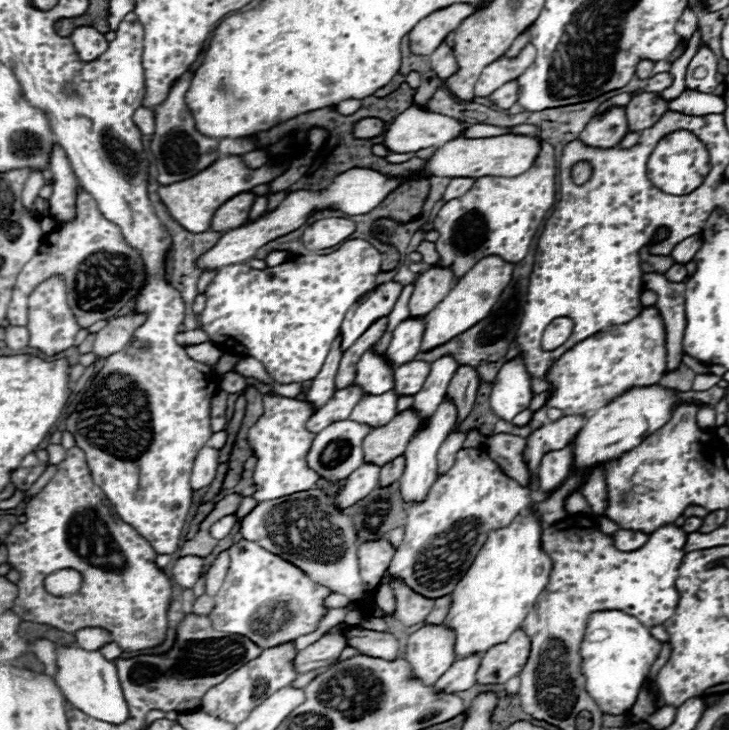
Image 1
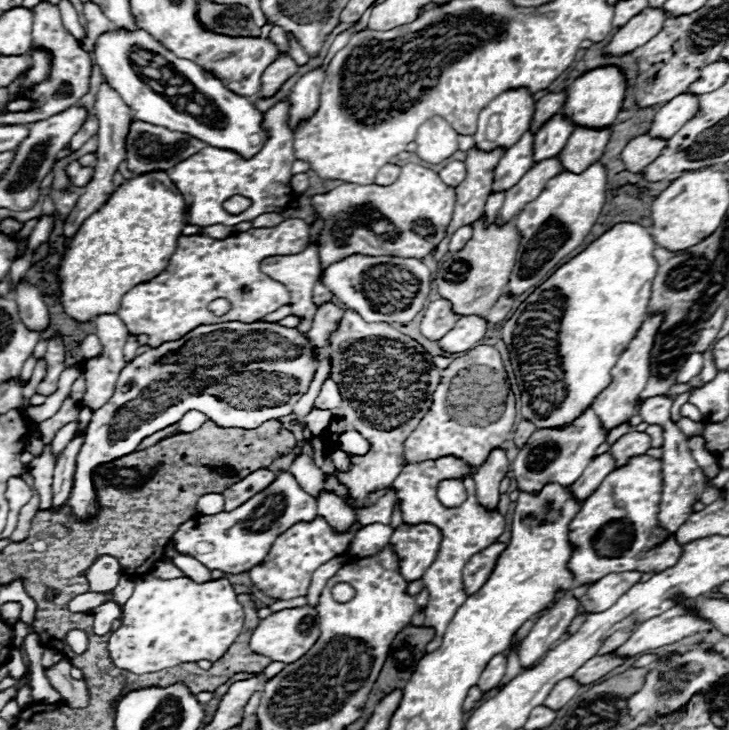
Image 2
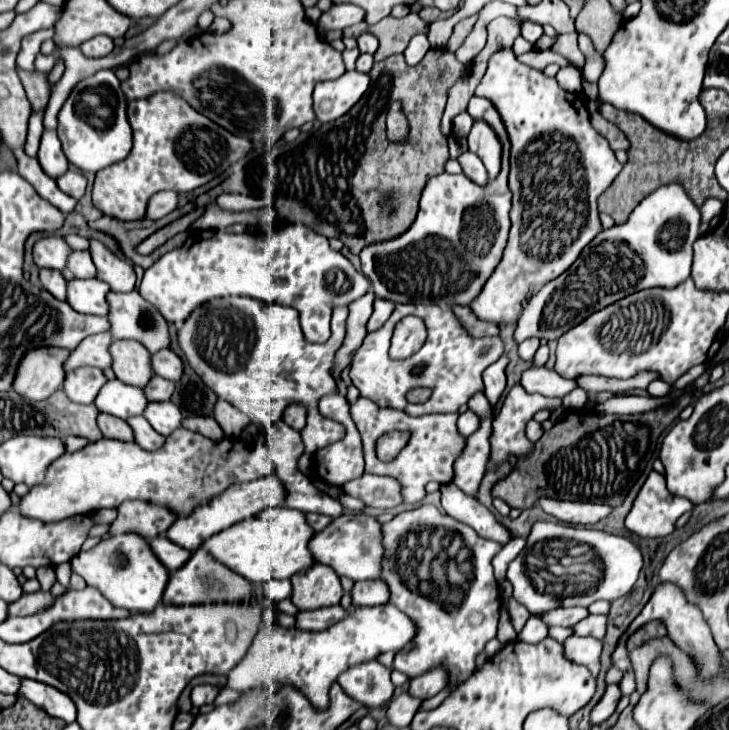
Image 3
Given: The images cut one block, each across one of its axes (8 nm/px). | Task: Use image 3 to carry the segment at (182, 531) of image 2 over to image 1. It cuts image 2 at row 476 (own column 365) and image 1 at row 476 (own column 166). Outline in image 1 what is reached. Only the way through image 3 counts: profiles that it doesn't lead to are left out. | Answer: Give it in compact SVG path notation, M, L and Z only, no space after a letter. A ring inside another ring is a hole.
M282 396L264 398L264 414L248 432L248 444L256 456L254 466L256 492L252 494L256 502L276 500L294 492L310 490L320 480L320 476L312 468L308 468L306 462L310 446L316 438L316 434L306 428L306 422L312 414L314 408L310 408L308 402L298 402Z

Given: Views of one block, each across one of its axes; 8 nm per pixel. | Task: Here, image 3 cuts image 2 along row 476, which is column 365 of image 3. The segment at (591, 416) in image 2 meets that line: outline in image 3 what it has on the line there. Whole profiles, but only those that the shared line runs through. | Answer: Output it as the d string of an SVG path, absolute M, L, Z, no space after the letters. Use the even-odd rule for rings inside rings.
M342 514L334 518L324 530L314 532L308 542L308 550L314 560L336 570L338 576L348 576L350 580L372 580L380 578L380 562L384 556L382 550L382 526L374 516L368 514Z

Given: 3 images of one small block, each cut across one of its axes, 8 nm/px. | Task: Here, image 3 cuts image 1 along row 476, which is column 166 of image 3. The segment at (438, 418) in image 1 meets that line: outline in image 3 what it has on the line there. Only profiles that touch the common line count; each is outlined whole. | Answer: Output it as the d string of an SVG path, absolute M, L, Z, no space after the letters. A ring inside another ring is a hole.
M148 402L142 416L162 436L170 436L182 422L182 414L172 402Z

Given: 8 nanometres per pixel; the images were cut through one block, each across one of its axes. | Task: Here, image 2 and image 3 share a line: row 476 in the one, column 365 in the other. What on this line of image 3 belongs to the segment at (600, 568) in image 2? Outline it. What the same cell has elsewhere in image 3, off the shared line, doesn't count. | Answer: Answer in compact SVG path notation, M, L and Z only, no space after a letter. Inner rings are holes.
M394 604L382 606L352 606L348 616L322 632L306 632L298 628L282 626L260 626L248 654L230 670L228 688L236 692L246 692L250 688L264 688L276 692L280 686L290 684L300 690L316 708L328 706L328 690L336 678L362 662L374 660L382 652L398 652L412 642L416 634L414 622L402 614Z

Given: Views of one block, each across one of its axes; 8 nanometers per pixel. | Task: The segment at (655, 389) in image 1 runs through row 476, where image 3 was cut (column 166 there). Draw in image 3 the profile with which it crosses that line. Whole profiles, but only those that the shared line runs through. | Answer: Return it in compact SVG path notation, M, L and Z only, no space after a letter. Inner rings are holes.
M116 534L104 538L92 550L74 556L70 560L72 570L78 572L88 586L98 588L114 606L130 612L152 612L162 600L168 584L168 570L158 562L158 558L154 558L154 552L146 542L148 540L140 534Z

